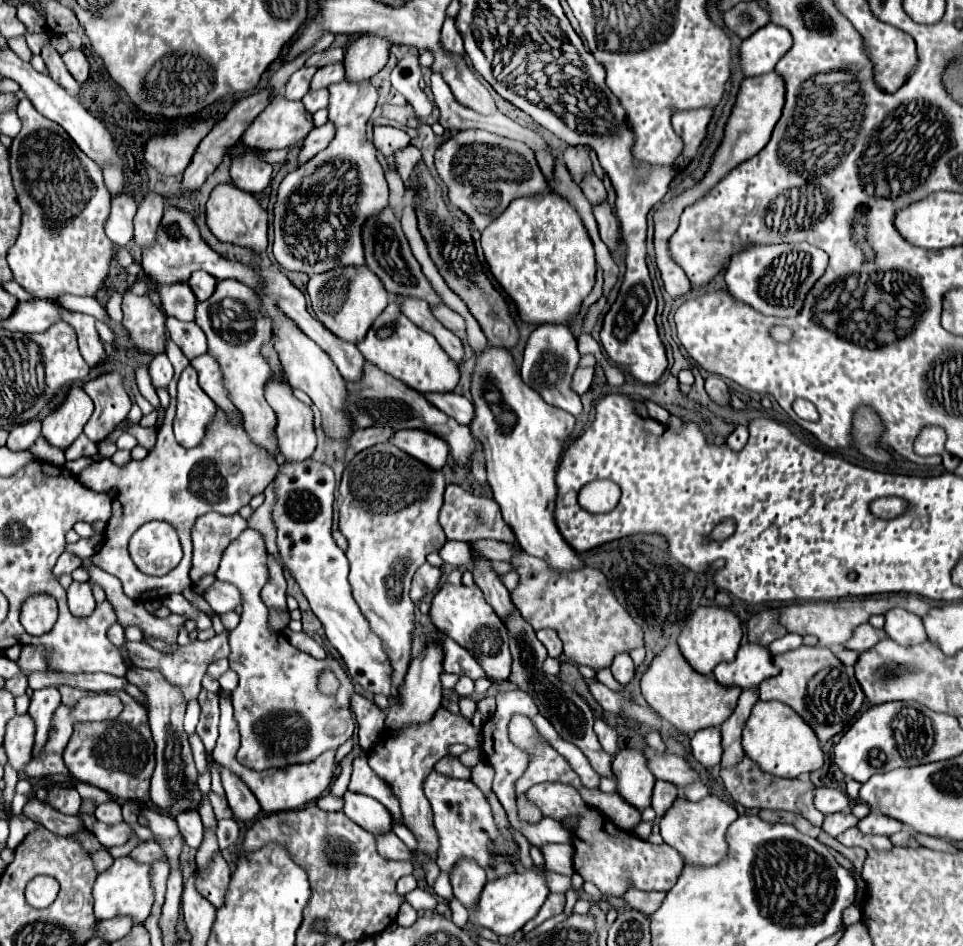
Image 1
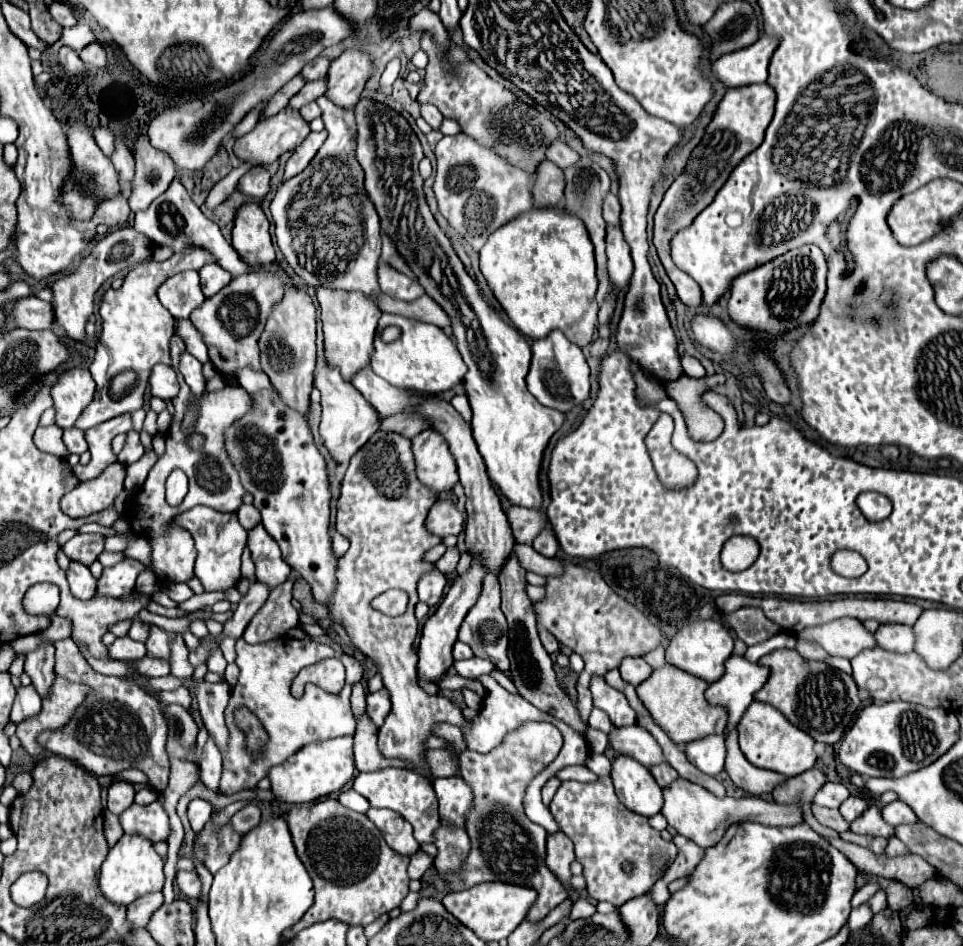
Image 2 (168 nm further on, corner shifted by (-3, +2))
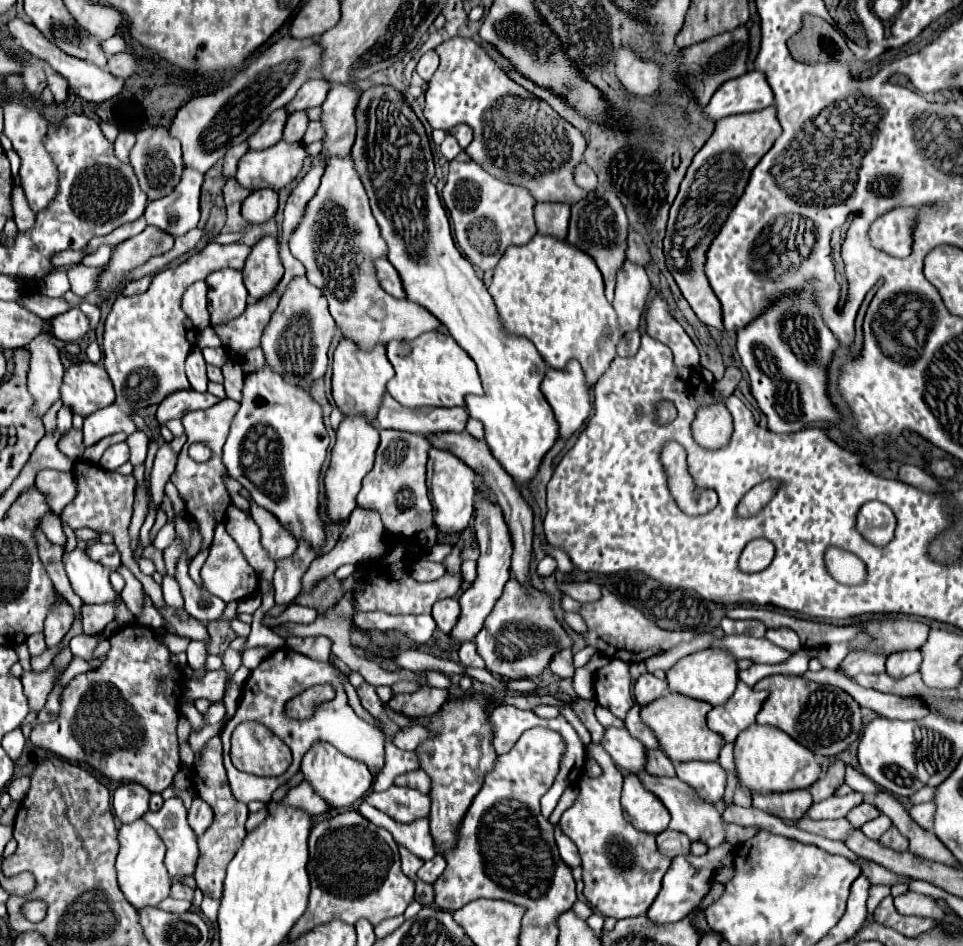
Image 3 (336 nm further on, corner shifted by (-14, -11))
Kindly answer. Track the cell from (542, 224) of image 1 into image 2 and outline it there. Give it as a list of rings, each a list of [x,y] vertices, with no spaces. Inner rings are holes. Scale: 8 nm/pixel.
[[[563,207],[531,209],[517,215],[513,221],[493,231],[487,243],[481,247],[481,273],[485,275],[493,295],[513,321],[513,325],[531,339],[545,337],[551,329],[561,329],[569,341],[579,347],[587,347],[593,341],[597,327],[599,303],[595,301],[597,277],[595,277],[595,257],[593,243],[583,221],[575,215],[563,211]]]

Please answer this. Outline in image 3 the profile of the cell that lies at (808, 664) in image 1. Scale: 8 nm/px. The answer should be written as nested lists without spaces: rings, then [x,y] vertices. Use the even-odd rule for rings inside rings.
[[[766,676],[760,680],[754,690],[766,690],[768,698],[758,714],[758,724],[776,726],[778,730],[786,732],[798,744],[806,746],[814,754],[820,756],[836,756],[846,750],[862,730],[862,714],[860,706],[854,702],[850,694],[836,686],[816,684],[802,676]]]

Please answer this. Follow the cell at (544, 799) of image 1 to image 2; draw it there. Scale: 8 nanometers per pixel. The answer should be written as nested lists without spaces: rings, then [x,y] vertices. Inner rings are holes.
[[[599,777],[595,783],[563,781],[549,811],[561,825],[561,831],[575,843],[575,857],[583,865],[587,893],[597,901],[609,901],[619,907],[633,897],[645,895],[677,857],[673,841],[663,841],[659,831],[649,827],[647,817],[631,813],[621,805],[611,777]],[[625,861],[633,863],[631,875],[621,869]]]

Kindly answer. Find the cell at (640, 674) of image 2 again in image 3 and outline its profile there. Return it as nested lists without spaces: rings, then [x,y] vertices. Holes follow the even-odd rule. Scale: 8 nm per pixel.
[[[642,674],[636,682],[634,682],[634,700],[640,706],[646,706],[654,700],[658,700],[664,692],[668,690],[668,684],[664,680],[658,680],[652,674]]]

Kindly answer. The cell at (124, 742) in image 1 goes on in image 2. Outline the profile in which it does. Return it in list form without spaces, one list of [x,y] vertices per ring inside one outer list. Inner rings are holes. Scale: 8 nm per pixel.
[[[59,639],[53,645],[55,645],[55,673],[67,681],[85,683],[95,693],[93,693],[93,697],[89,697],[89,701],[85,701],[85,705],[81,709],[77,709],[77,713],[73,715],[73,721],[69,725],[65,725],[53,733],[41,733],[41,745],[45,745],[47,751],[53,751],[55,755],[61,755],[61,757],[73,761],[75,765],[83,767],[87,773],[93,773],[97,777],[113,775],[117,771],[135,767],[147,775],[149,787],[155,789],[157,793],[161,793],[169,781],[169,757],[165,753],[167,729],[165,729],[165,719],[161,717],[159,701],[151,693],[139,689],[135,683],[131,683],[127,679],[95,673],[91,669],[91,665],[85,661],[85,657],[79,653],[79,647],[73,645],[73,641]]]

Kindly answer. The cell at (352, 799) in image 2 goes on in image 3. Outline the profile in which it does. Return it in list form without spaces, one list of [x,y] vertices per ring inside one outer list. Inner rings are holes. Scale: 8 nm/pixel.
[[[360,804],[358,810],[372,824],[388,830],[396,844],[408,848],[420,860],[430,860],[430,858],[436,856],[436,852],[432,848],[432,836],[430,836],[430,828],[428,828],[428,818],[418,818],[418,820],[414,820],[410,824],[402,824],[402,822],[392,820],[388,814],[376,810],[370,804]]]

